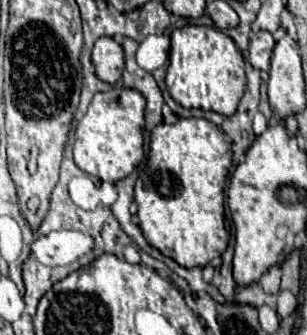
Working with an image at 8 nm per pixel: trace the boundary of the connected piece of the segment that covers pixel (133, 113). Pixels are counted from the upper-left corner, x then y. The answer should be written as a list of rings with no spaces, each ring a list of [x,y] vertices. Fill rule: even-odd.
[[[130,88],[98,92],[76,126],[74,162],[80,170],[106,182],[118,182],[134,172],[144,158],[144,96]]]

